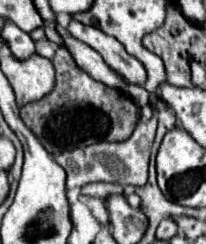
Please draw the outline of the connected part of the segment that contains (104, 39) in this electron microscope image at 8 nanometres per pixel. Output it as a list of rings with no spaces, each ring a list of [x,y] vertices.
[[[70,20],[68,32],[72,34],[72,38],[94,48],[104,58],[104,62],[112,70],[116,70],[126,82],[132,82],[132,84],[146,82],[146,70],[144,70],[142,62],[136,60],[134,56],[130,56],[116,38],[104,34],[102,30],[94,28],[94,26],[84,26],[76,20]]]

